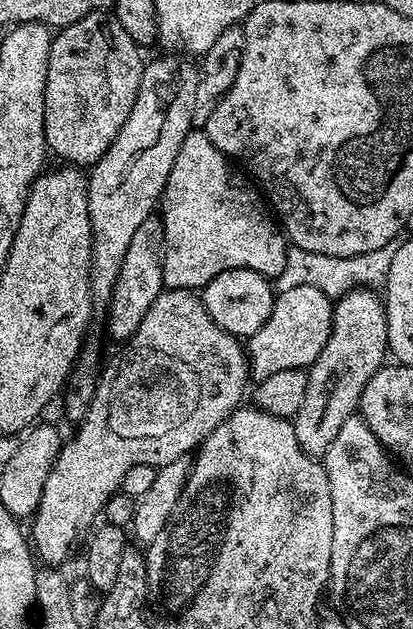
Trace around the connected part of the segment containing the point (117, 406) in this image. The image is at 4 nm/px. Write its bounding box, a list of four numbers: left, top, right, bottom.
[30,288,250,566]

